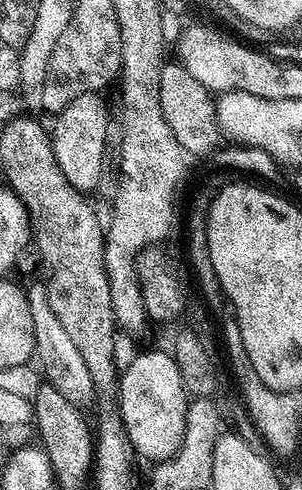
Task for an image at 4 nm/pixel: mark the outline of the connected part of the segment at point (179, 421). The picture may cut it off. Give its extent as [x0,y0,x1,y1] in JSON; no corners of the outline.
[117,351,189,463]

